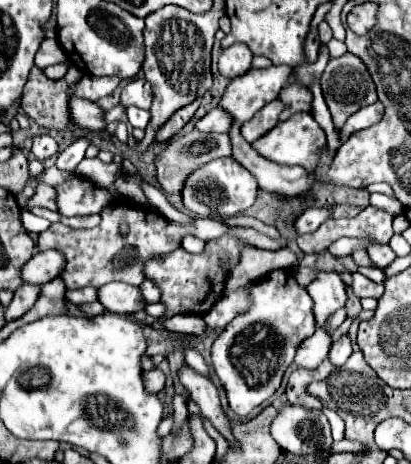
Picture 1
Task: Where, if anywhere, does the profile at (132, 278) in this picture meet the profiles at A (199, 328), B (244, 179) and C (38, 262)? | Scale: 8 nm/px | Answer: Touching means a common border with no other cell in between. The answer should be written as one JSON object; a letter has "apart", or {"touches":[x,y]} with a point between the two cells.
{"A":"apart","B":{"touches":[209,216]},"C":{"touches":[59,253]}}

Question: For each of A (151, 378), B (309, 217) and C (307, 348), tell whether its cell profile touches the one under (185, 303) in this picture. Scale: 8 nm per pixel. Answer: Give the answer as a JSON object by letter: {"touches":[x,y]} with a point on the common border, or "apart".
{"A":"apart","B":"apart","C":"apart"}

